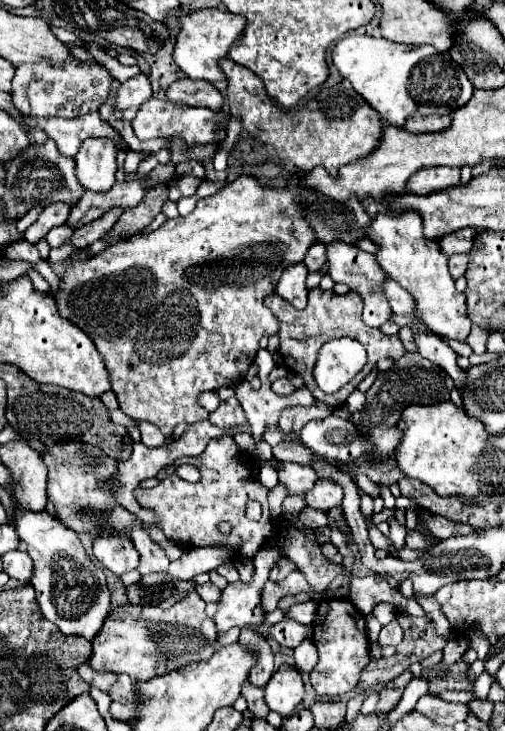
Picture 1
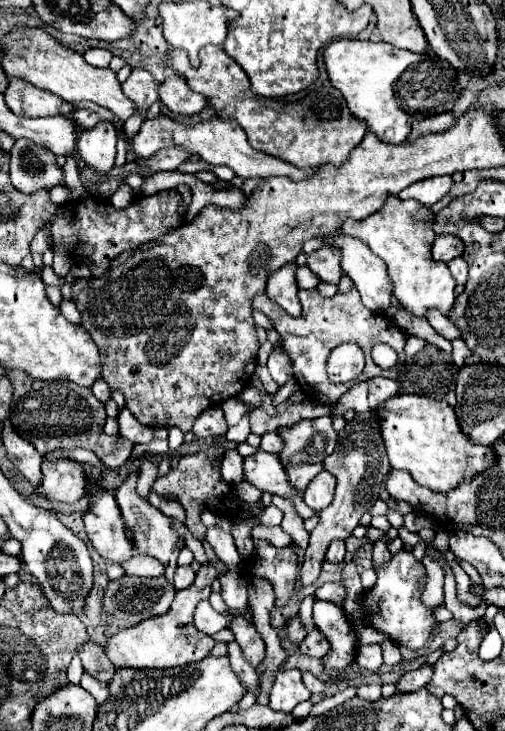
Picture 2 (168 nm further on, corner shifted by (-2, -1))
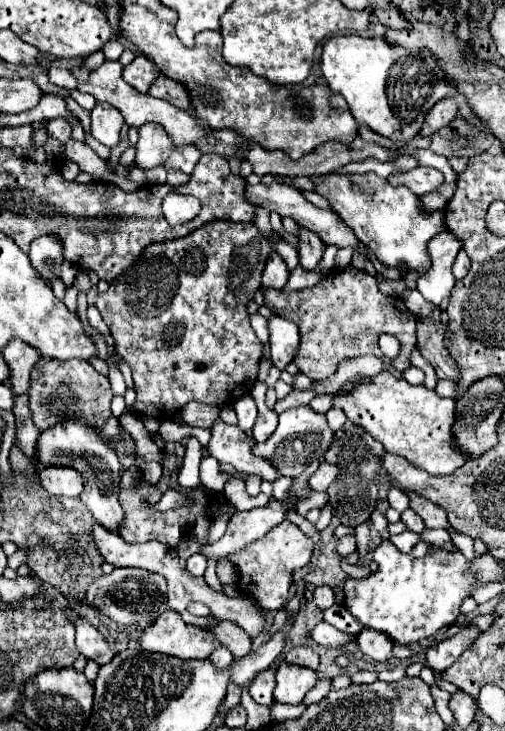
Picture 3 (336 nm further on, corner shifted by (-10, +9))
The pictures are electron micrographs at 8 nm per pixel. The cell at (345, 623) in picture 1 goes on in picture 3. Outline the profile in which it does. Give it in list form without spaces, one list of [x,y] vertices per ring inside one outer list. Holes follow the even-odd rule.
[[[319,586],[319,588],[315,588],[315,604],[317,604],[317,608],[319,610],[327,610],[327,608],[331,608],[333,604],[335,604],[335,594],[333,594],[333,588],[329,588],[329,586]]]

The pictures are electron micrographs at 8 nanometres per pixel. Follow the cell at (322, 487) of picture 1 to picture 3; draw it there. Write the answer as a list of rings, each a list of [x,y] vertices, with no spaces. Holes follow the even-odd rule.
[[[323,462],[315,474],[309,478],[309,486],[311,490],[317,490],[317,492],[325,492],[329,488],[329,484],[335,480],[337,476],[337,466],[329,464],[329,462]]]

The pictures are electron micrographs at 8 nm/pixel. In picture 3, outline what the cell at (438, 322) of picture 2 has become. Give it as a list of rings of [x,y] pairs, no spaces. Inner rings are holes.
[[[417,290],[405,292],[405,294],[403,294],[403,300],[405,300],[407,308],[409,308],[417,318],[427,316],[427,314],[433,314],[433,310],[435,310],[435,306],[431,306],[431,302],[425,302],[423,294],[419,294]]]

